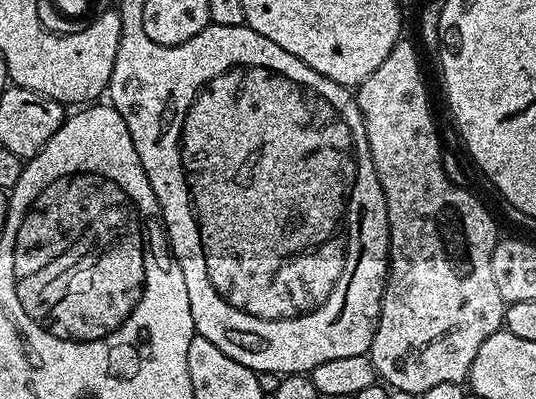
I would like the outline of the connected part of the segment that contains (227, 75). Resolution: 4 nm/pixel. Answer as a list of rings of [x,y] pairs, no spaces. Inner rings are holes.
[[[212,23],[202,29],[202,33],[190,37],[190,41],[182,41],[182,45],[158,45],[158,41],[148,41],[139,26],[132,25],[123,28],[118,41],[118,57],[114,57],[114,73],[110,73],[106,95],[107,98],[112,98],[109,99],[111,106],[115,107],[122,121],[126,121],[134,149],[138,149],[142,169],[154,189],[164,230],[168,233],[168,245],[172,248],[172,256],[178,261],[182,277],[186,281],[186,294],[190,297],[190,313],[194,317],[197,335],[206,337],[210,345],[218,345],[218,349],[222,349],[226,357],[238,361],[243,367],[257,373],[273,371],[276,377],[311,373],[315,367],[322,365],[322,361],[368,354],[380,320],[384,283],[389,272],[388,210],[386,193],[382,193],[382,181],[378,181],[374,161],[366,159],[364,153],[359,153],[356,135],[352,135],[352,123],[348,123],[348,119],[364,119],[356,96],[349,88],[310,69],[306,61],[298,61],[294,53],[286,53],[282,45],[274,45],[270,37],[262,37],[262,33],[246,25],[231,27]],[[347,211],[348,248],[344,251],[344,214]]]

